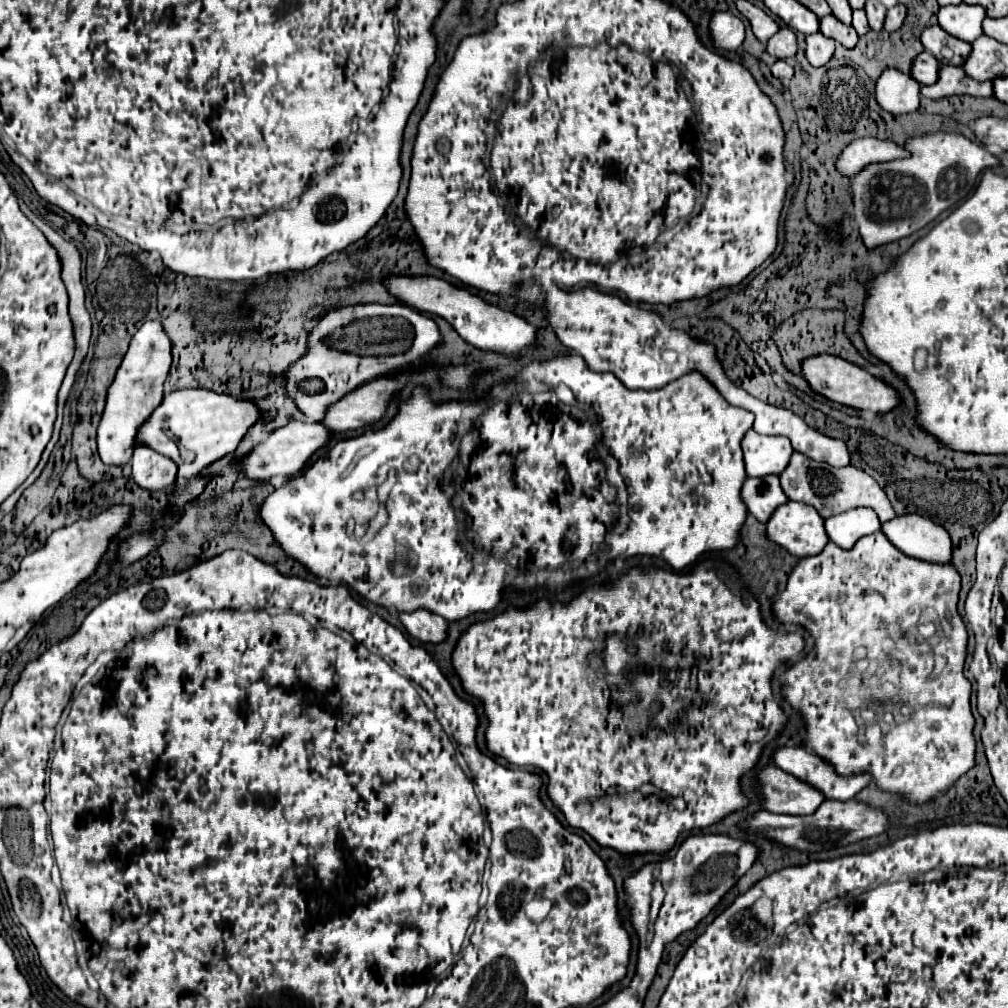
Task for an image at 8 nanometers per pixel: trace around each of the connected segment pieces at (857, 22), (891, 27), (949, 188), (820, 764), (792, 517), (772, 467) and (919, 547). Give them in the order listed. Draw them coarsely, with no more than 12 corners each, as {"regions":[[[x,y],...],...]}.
{"regions":[[[862,9],[852,11],[852,27],[858,35],[868,33],[866,13]],[[894,5],[886,13],[884,31],[898,31],[906,17],[904,5]],[[958,133],[852,179],[866,249],[920,231],[1000,165]],[[778,747],[772,761],[810,781],[826,799],[848,801],[868,773],[840,777],[800,747]],[[794,501],[766,521],[766,535],[800,559],[828,543],[816,509]],[[750,429],[742,439],[746,475],[782,473],[794,449],[786,437]],[[896,515],[884,535],[906,555],[952,559],[946,529],[922,515]]]}

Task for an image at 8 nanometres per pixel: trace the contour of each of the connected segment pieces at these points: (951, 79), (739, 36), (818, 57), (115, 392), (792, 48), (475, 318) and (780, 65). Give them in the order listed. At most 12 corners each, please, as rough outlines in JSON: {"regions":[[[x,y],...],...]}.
{"regions":[[[940,65],[938,81],[922,87],[928,99],[990,97],[990,81],[974,81],[962,67]],[[712,13],[712,45],[736,51],[744,41],[744,23],[732,13]],[[822,33],[806,37],[810,65],[822,67],[834,55],[834,41]],[[146,321],[107,391],[97,428],[106,465],[130,461],[162,401],[170,339]],[[784,27],[766,43],[776,59],[796,55],[796,35]],[[386,275],[400,303],[478,349],[524,353],[536,329],[430,275]],[[776,61],[770,67],[772,75],[780,81],[790,81],[794,75],[786,61]]]}

